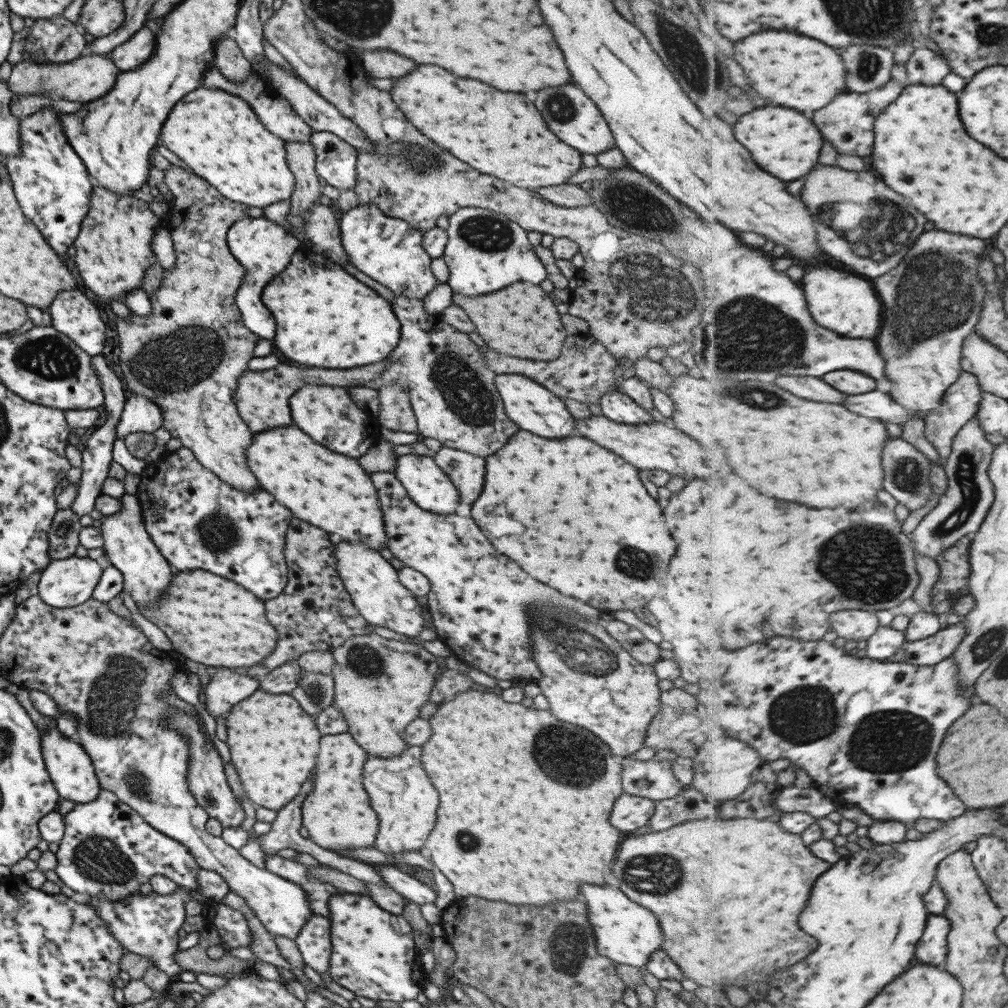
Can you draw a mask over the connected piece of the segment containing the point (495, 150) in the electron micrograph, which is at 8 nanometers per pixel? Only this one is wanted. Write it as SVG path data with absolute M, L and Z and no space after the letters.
M418 66L408 76L396 78L394 88L390 92L392 92L392 98L398 104L398 108L406 114L406 118L424 136L434 140L440 148L448 150L452 156L470 164L478 172L496 176L518 188L534 190L547 186L558 186L566 183L578 170L584 168L583 154L576 152L562 140L558 140L548 130L548 126L544 124L544 118L540 116L540 112L534 108L534 104L524 94L500 92L478 80L468 80L468 78L464 80L464 78L452 76L450 72L446 72L438 66Z

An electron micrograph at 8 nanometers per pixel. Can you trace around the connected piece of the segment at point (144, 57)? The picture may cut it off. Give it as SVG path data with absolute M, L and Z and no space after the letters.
M144 26L106 56L120 69L120 72L128 72L136 70L144 65L144 62L148 62L148 59L152 58L154 50L156 50L156 36L148 27Z

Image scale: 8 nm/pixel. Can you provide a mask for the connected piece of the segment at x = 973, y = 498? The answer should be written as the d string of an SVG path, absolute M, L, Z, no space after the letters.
M979 418L971 420L955 438L953 453L946 460L950 479L949 491L941 495L940 502L915 530L914 542L917 554L934 557L936 560L946 550L956 546L962 538L978 533L996 500L994 481L989 470L997 445L988 440Z

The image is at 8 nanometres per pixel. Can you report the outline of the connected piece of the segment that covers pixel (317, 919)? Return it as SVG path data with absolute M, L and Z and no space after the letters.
M314 913L295 938L303 961L316 972L328 970L331 957L331 924L328 917Z

